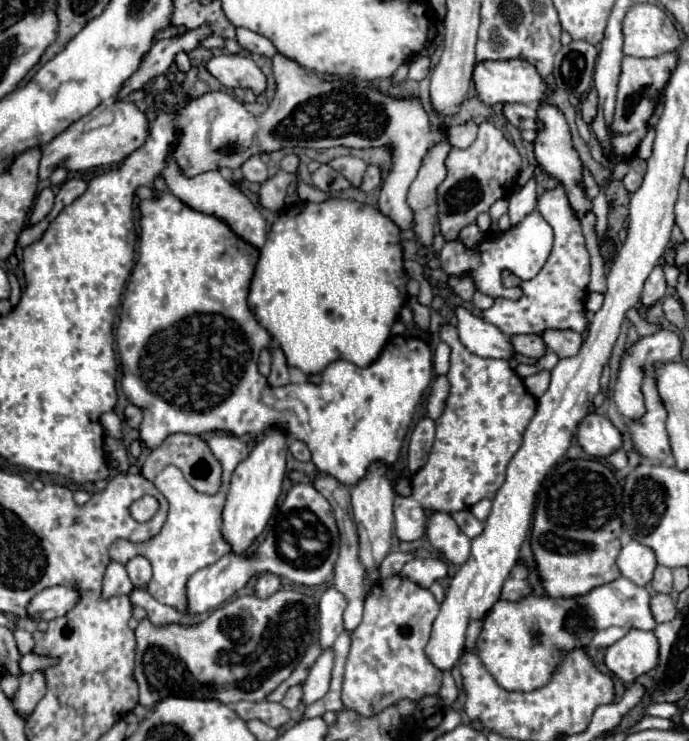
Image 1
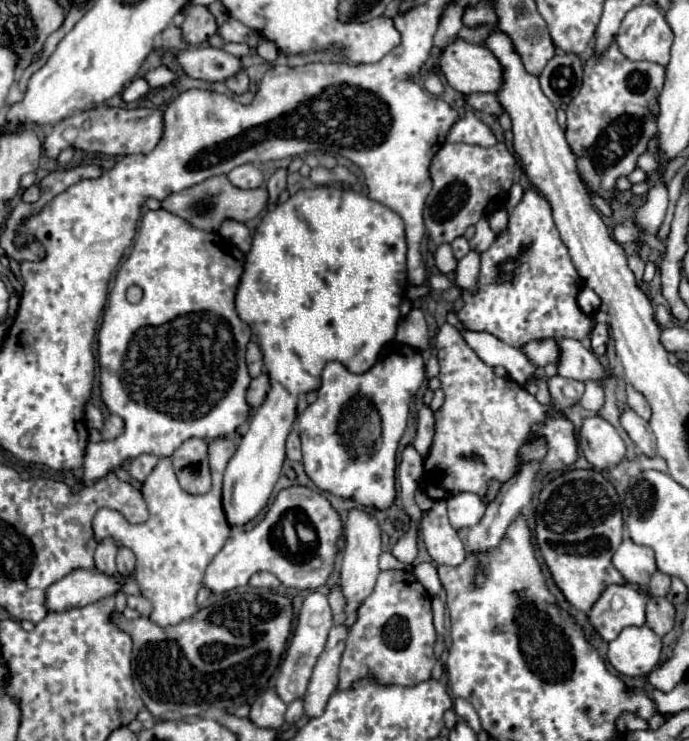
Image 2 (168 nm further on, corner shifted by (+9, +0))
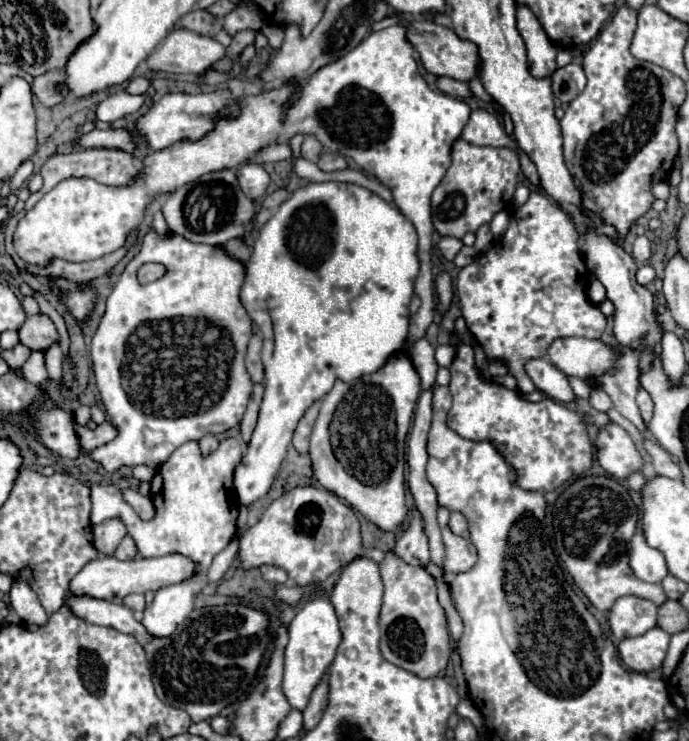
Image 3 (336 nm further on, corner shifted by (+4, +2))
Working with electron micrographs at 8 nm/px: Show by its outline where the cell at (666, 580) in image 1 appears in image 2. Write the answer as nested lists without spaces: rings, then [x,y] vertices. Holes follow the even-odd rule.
[[[657,570],[657,572],[651,576],[647,590],[649,590],[651,596],[665,596],[665,594],[669,592],[669,582],[671,582],[669,576]]]

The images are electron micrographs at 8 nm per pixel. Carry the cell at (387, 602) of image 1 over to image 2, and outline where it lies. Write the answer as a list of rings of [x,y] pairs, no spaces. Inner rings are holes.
[[[381,572],[371,596],[361,602],[357,620],[349,630],[347,646],[341,656],[337,688],[349,690],[365,676],[373,676],[373,680],[381,686],[415,686],[429,680],[435,664],[435,636],[431,596],[413,576],[413,572]]]

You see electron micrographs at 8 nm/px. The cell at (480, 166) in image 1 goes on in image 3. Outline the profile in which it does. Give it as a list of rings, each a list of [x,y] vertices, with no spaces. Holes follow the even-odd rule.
[[[456,140],[452,148],[452,166],[448,168],[444,180],[438,184],[438,188],[432,194],[432,222],[434,228],[442,236],[456,236],[462,238],[466,232],[476,232],[482,224],[488,224],[492,216],[498,210],[504,210],[506,204],[512,200],[512,194],[518,184],[518,172],[520,172],[520,162],[518,154],[510,148],[490,148],[490,146],[474,146],[468,144],[466,140]]]

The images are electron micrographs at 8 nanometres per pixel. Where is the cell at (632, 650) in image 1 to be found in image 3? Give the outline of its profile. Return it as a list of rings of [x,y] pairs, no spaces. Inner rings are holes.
[[[652,628],[644,636],[624,638],[618,646],[622,662],[634,672],[658,670],[666,658],[670,644],[670,634],[662,628]]]

